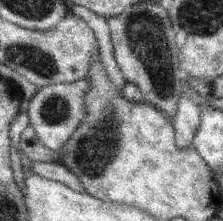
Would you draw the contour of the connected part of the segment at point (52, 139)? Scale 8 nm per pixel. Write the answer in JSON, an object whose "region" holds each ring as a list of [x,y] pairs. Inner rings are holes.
{"region":[[[84,77],[72,83],[53,83],[39,87],[30,99],[27,114],[29,125],[35,130],[38,140],[52,150],[62,150],[68,139],[77,131],[86,115],[84,95],[90,89],[90,78]]]}

